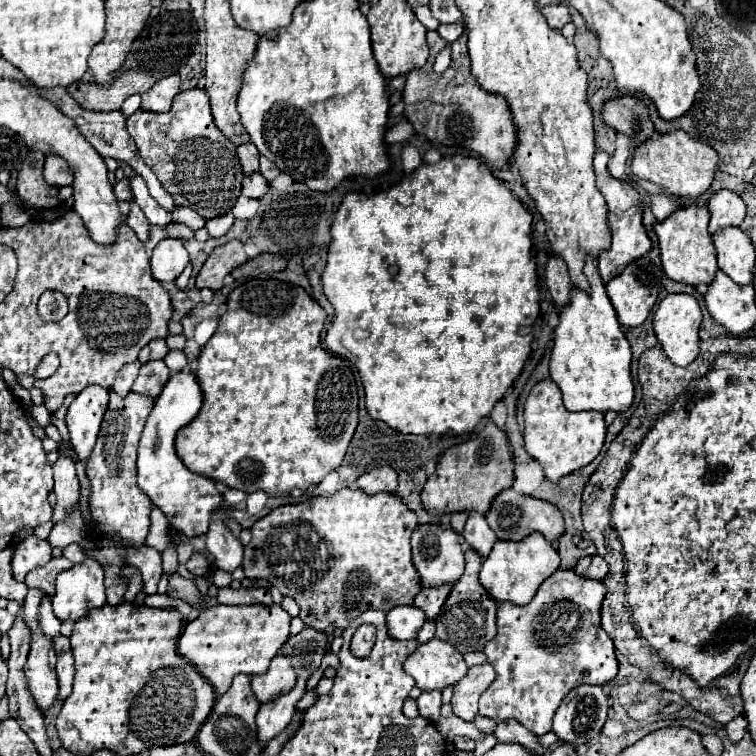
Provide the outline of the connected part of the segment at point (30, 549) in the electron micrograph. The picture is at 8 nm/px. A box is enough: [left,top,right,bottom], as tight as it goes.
[12,535,52,581]

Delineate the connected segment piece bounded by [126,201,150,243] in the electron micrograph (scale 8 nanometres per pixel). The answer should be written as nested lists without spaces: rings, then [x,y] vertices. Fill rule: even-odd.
[[[130,201],[130,207],[132,207],[132,209],[130,209],[130,215],[128,215],[126,223],[134,229],[134,233],[140,237],[140,241],[146,243],[146,241],[148,241],[148,233],[150,233],[148,219],[144,217],[144,213],[142,213],[142,209],[138,207],[136,201]]]

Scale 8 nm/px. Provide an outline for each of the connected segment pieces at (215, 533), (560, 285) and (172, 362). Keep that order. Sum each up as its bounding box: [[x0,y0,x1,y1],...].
[[206,517,242,573],[546,257,572,309],[164,351,186,373]]

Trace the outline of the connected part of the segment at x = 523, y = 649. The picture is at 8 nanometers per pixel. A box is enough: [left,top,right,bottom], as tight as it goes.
[480,571,618,735]

